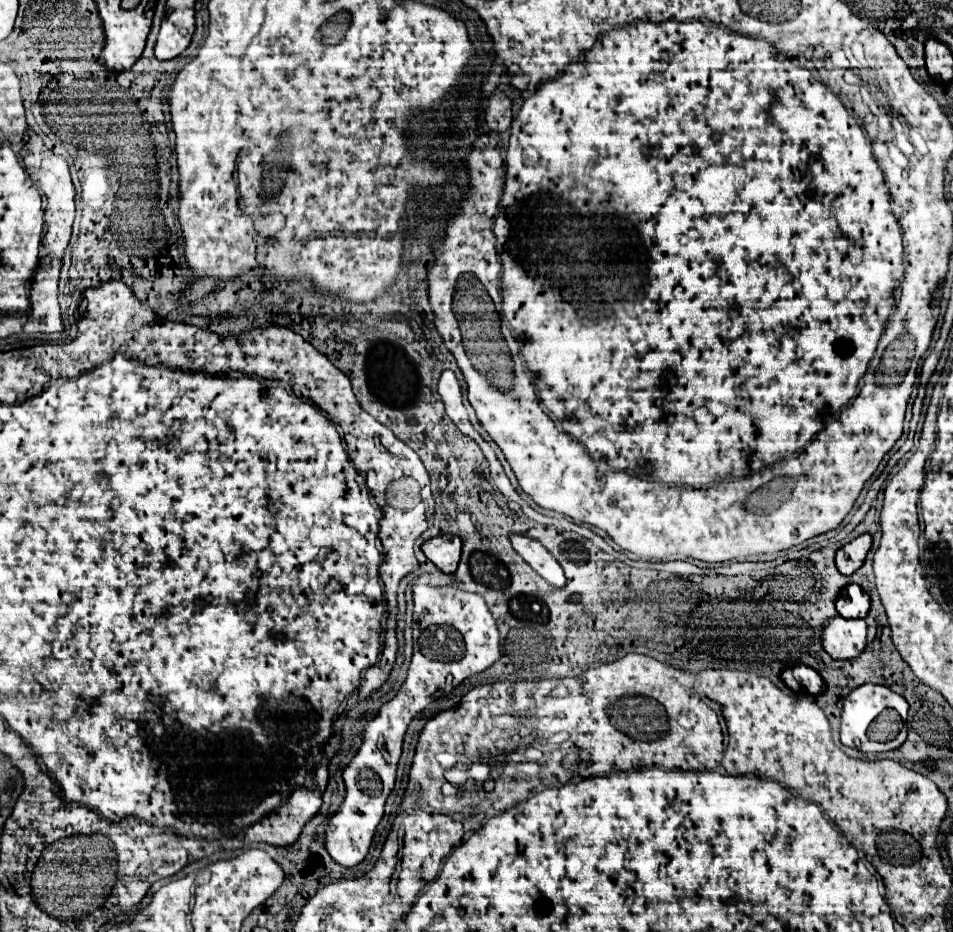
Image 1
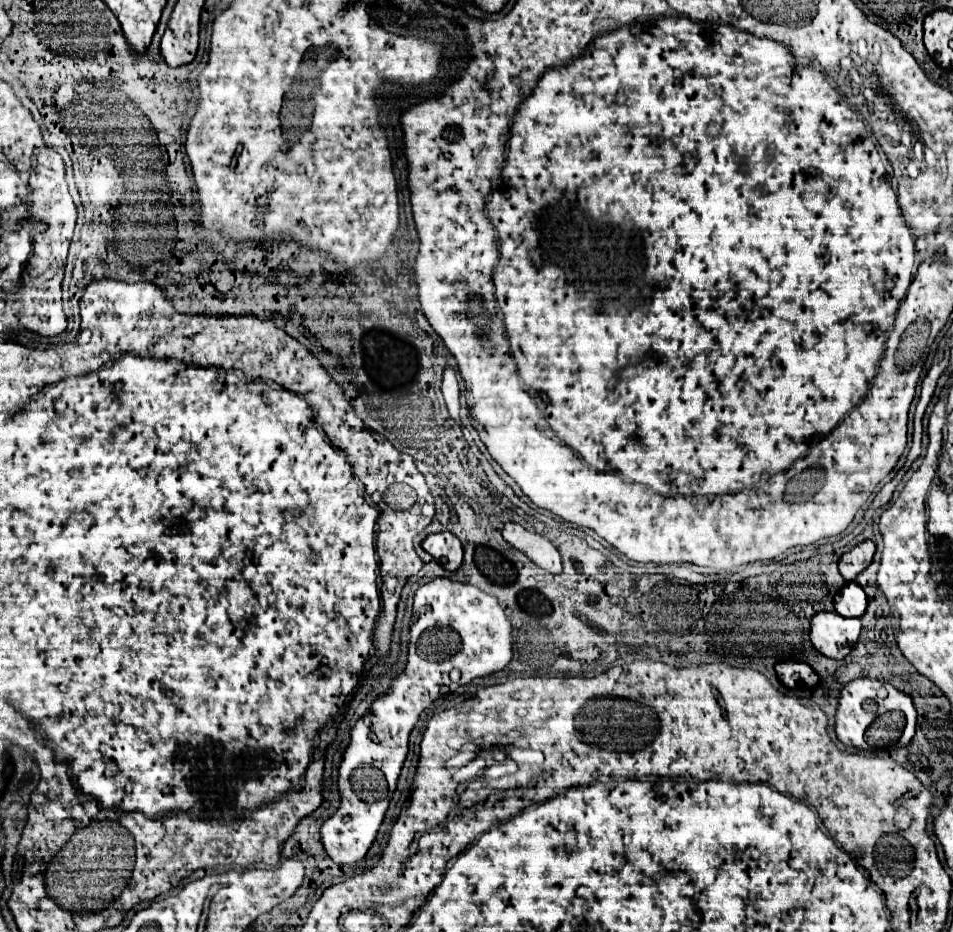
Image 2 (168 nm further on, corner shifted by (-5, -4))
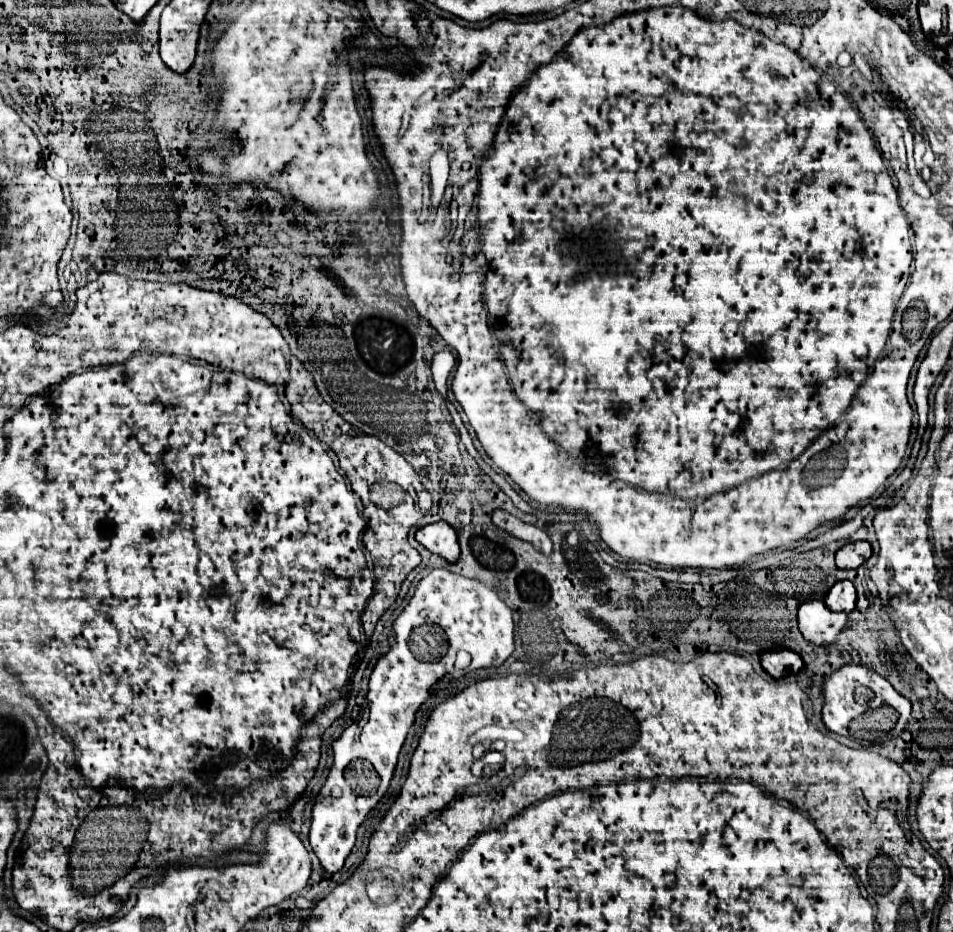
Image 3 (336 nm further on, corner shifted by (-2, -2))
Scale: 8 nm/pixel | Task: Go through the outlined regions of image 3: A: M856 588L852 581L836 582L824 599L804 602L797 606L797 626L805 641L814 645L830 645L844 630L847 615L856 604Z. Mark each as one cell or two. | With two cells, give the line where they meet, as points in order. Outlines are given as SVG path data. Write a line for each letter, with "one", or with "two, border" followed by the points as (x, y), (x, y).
A: two, border (823, 599), (833, 611), (842, 611), (846, 615)

